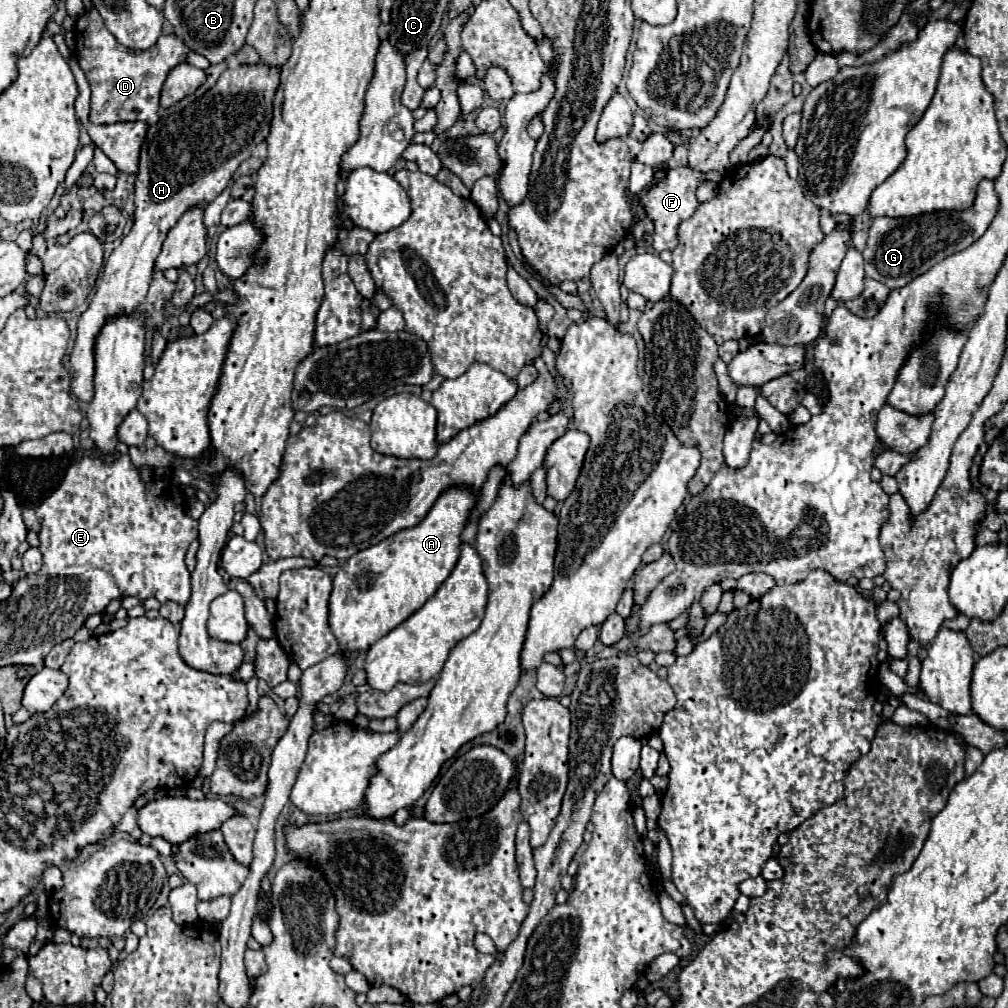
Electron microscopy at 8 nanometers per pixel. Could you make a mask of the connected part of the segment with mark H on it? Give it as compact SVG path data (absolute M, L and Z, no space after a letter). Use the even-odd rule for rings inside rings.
M264 64L238 66L234 70L228 68L202 98L194 100L180 112L172 112L172 114L160 118L158 124L148 128L148 134L146 134L146 140L144 140L142 152L140 152L140 170L136 174L134 226L132 226L130 234L122 238L122 244L110 254L110 258L104 266L102 278L98 282L96 296L90 302L88 310L78 320L78 338L76 338L74 350L70 354L70 374L72 374L70 388L78 400L90 402L94 398L94 386L92 386L94 352L92 350L94 350L96 334L100 332L102 324L108 318L118 316L118 314L130 314L138 304L144 302L148 286L152 282L154 262L156 262L156 256L160 254L166 234L176 226L176 222L182 218L182 214L190 206L194 206L194 204L206 206L208 202L212 202L228 186L236 168L252 156L254 146L260 144L262 140L266 140L266 136L270 132L270 124L272 124L272 102L274 102L274 94L278 88L278 78L280 78L280 70L268 68Z

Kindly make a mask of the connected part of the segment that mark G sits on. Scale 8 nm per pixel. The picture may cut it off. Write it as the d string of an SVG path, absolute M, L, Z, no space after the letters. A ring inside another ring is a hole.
M982 180L976 190L976 200L966 210L944 210L908 218L888 218L880 216L872 220L868 246L862 252L866 278L874 278L886 284L890 290L902 288L912 282L916 276L928 272L940 260L962 252L970 244L974 244L988 228L998 210L998 196L994 192L992 180Z

